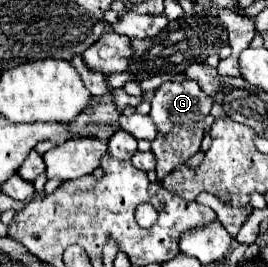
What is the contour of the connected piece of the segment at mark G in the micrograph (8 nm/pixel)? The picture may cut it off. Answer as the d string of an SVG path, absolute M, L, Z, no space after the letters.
M185 80L185 82L163 82L151 100L151 120L157 126L157 138L151 142L151 152L157 158L157 180L161 182L175 166L181 166L187 162L195 152L201 148L201 138L203 138L203 126L205 126L205 116L211 112L213 100L199 90L195 80Z

